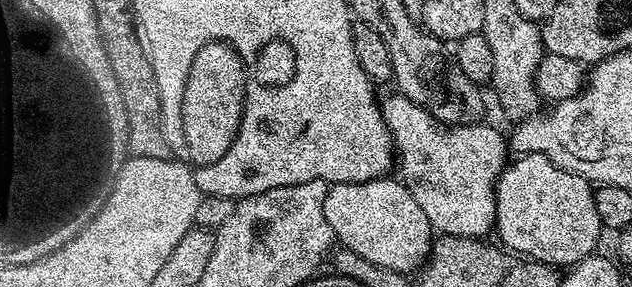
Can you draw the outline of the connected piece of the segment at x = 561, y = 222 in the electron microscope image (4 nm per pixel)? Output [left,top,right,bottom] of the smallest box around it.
[494,155,602,269]

